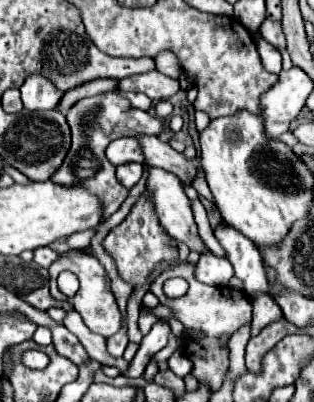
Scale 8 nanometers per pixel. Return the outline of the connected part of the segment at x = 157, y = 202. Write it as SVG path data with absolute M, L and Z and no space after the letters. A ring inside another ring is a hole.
M147 167L147 187L145 187L149 201L155 207L155 215L161 223L163 229L167 229L167 233L175 239L175 241L183 241L187 243L189 249L195 249L199 253L207 253L207 247L203 245L203 241L197 235L197 225L193 221L193 211L191 211L191 201L183 191L183 183L179 181L179 177L175 177L175 173L165 173L163 169L157 167Z

